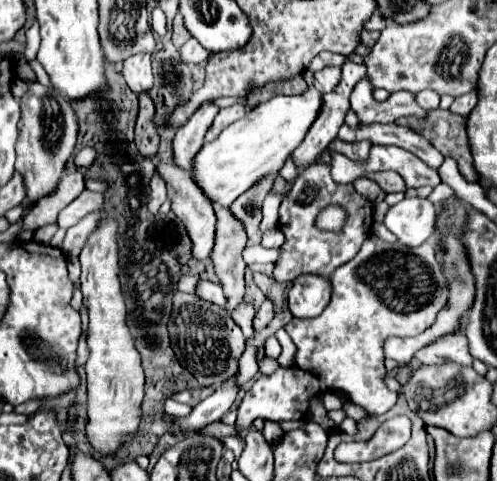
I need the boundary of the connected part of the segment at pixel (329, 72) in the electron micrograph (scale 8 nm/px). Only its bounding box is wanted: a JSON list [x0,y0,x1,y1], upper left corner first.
[314,67,342,93]

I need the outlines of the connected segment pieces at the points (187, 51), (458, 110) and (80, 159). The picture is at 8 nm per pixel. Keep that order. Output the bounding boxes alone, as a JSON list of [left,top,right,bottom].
[[180,39,210,65],[450,91,478,115],[74,147,96,169]]

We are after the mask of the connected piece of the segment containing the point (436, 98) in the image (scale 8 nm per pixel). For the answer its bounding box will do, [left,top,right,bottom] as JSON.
[416,91,440,109]

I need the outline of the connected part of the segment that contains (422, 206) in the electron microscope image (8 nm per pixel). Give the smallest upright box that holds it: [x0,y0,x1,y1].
[384,199,436,247]

